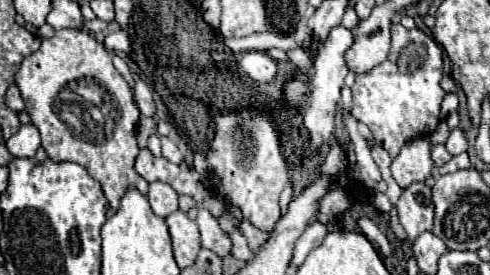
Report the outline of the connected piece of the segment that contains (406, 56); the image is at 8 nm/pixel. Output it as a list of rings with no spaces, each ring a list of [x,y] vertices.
[[[394,21],[394,27],[390,29],[392,47],[386,61],[368,73],[356,75],[356,83],[352,87],[352,115],[366,123],[374,139],[390,153],[390,157],[394,157],[406,141],[432,135],[440,123],[440,103],[446,91],[440,87],[444,61],[442,49],[436,41],[418,27],[406,29],[398,21]]]

